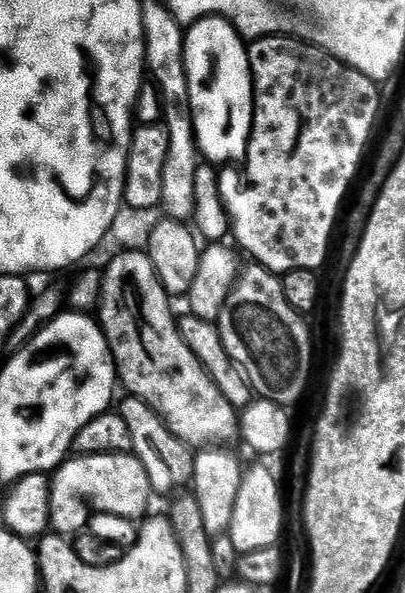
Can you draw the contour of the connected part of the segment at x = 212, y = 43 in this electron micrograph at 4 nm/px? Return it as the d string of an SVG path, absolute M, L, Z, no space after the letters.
M203 18L187 27L184 36L184 63L196 149L205 163L217 168L228 166L231 162L243 163L248 157L252 117L256 111L248 51L245 39L224 18Z

